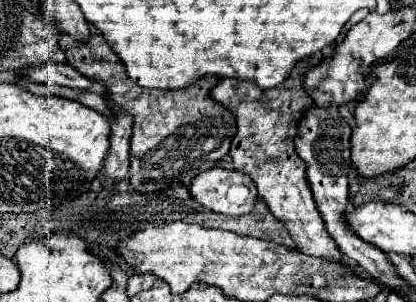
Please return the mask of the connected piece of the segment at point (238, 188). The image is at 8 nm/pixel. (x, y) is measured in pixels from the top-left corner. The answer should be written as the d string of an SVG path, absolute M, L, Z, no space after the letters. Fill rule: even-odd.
M209 169L199 173L189 185L191 199L213 213L239 217L251 213L257 201L257 189L247 175L227 169Z

